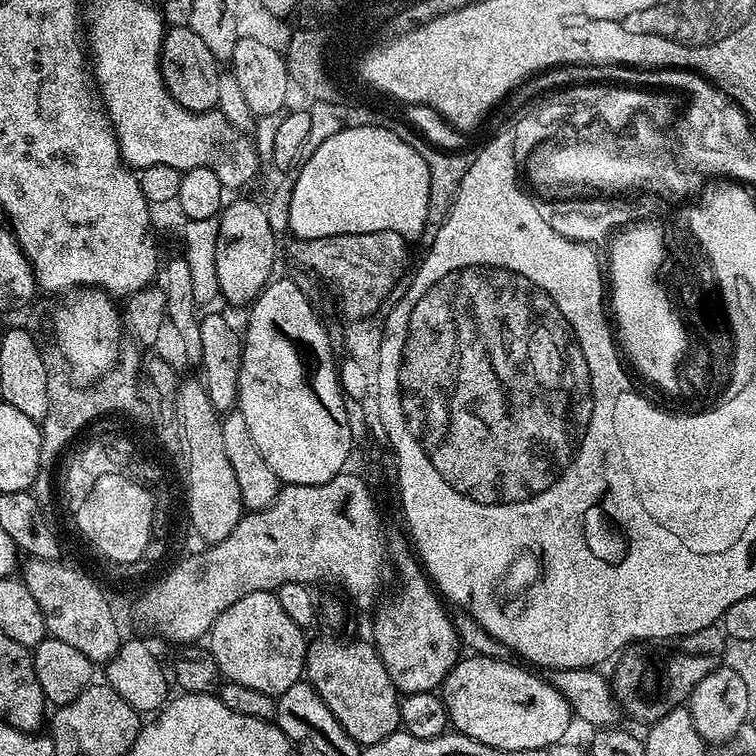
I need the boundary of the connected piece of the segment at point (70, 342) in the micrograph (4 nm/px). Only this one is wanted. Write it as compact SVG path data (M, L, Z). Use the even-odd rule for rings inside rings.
M85 289L75 296L74 300L55 309L53 315L64 352L72 364L82 370L84 378L90 378L112 364L116 356L116 335L122 330L122 316L115 299L99 289Z

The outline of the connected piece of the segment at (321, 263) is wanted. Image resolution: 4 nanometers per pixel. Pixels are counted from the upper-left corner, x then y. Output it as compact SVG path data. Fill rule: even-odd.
M396 231L328 235L307 241L301 262L320 279L336 287L347 321L373 317L382 300L393 290L408 258L407 239Z

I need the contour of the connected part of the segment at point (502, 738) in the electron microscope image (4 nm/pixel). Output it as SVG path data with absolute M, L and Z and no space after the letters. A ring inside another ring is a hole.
M475 654L462 658L446 674L438 695L448 711L448 723L459 735L469 736L491 748L498 750L534 750L551 744L559 744L565 739L568 727L574 724L572 707L558 694L558 690L547 679L535 676L527 667L519 668L511 659L495 660Z

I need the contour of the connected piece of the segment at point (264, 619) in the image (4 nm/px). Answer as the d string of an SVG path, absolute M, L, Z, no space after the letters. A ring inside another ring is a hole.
M255 592L246 594L246 598L238 598L234 606L222 610L208 631L206 647L218 662L221 677L225 681L242 686L250 686L254 690L262 690L262 694L281 696L290 686L301 683L304 676L304 655L308 652L309 641L304 640L305 629L300 628L282 610L282 602L278 602L275 592Z

